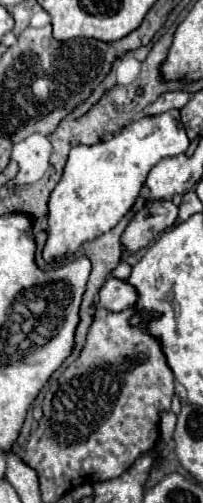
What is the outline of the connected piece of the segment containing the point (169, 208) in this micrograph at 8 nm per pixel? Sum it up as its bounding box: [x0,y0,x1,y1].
[123,202,179,252]

